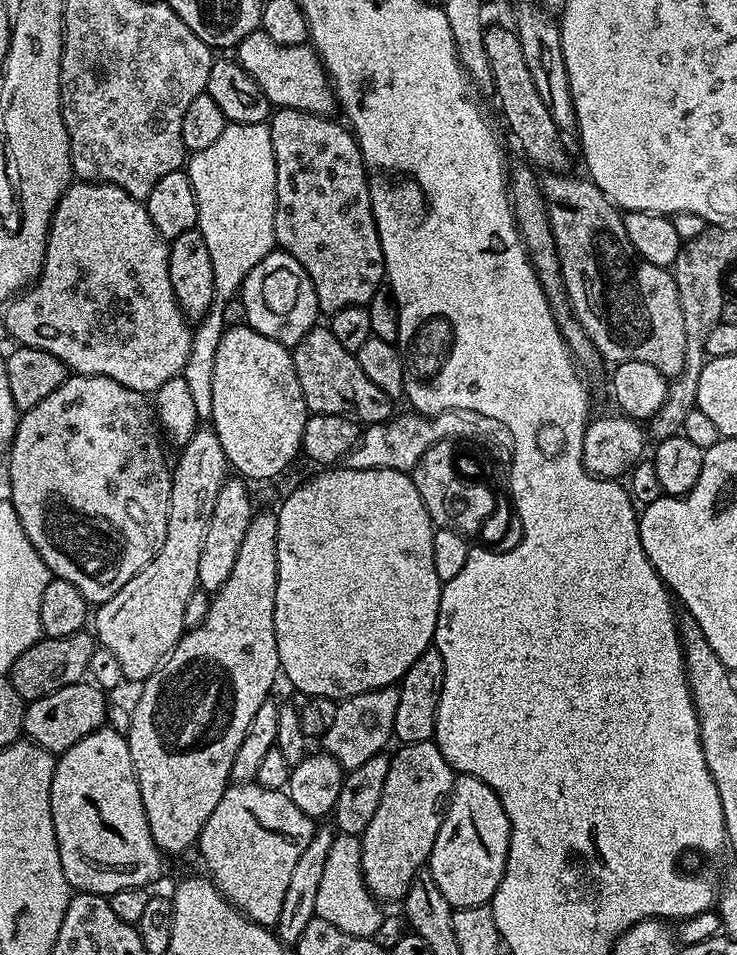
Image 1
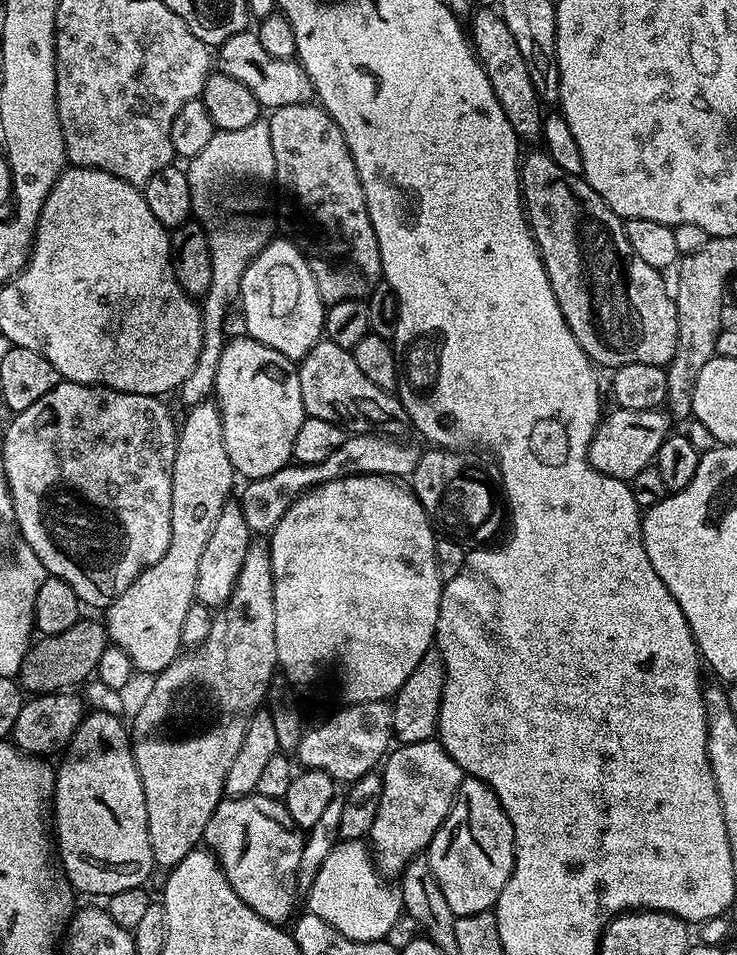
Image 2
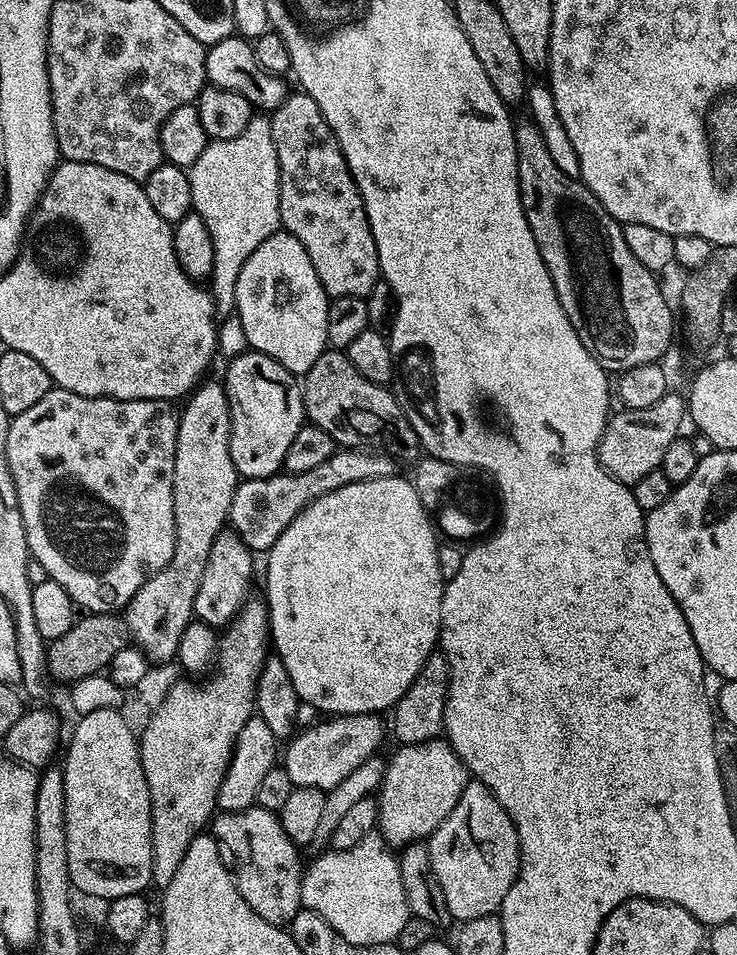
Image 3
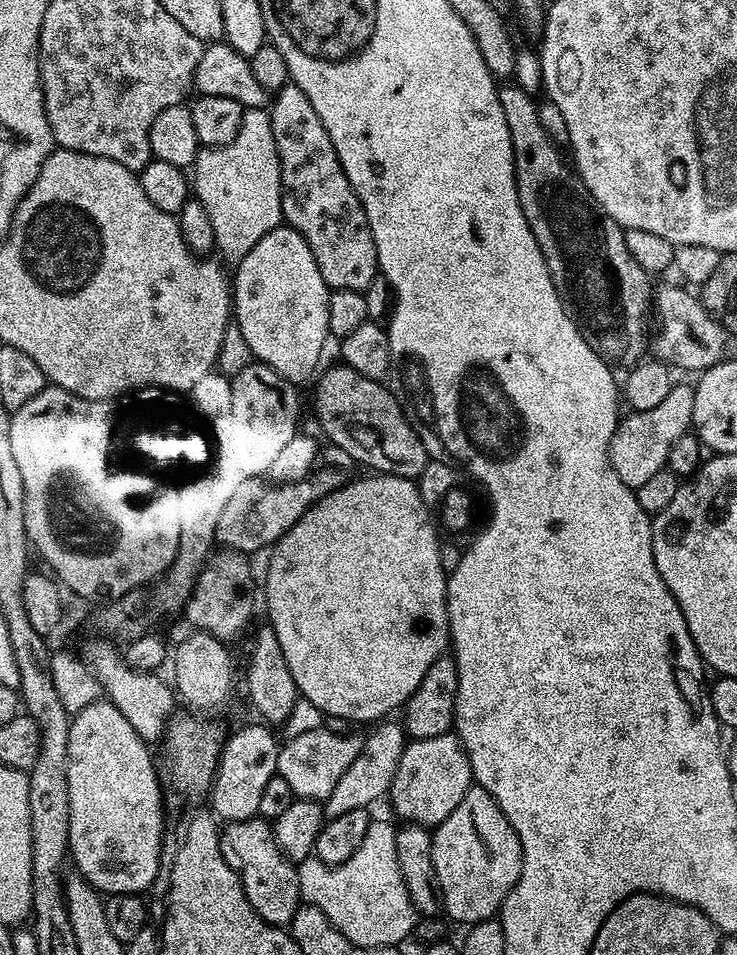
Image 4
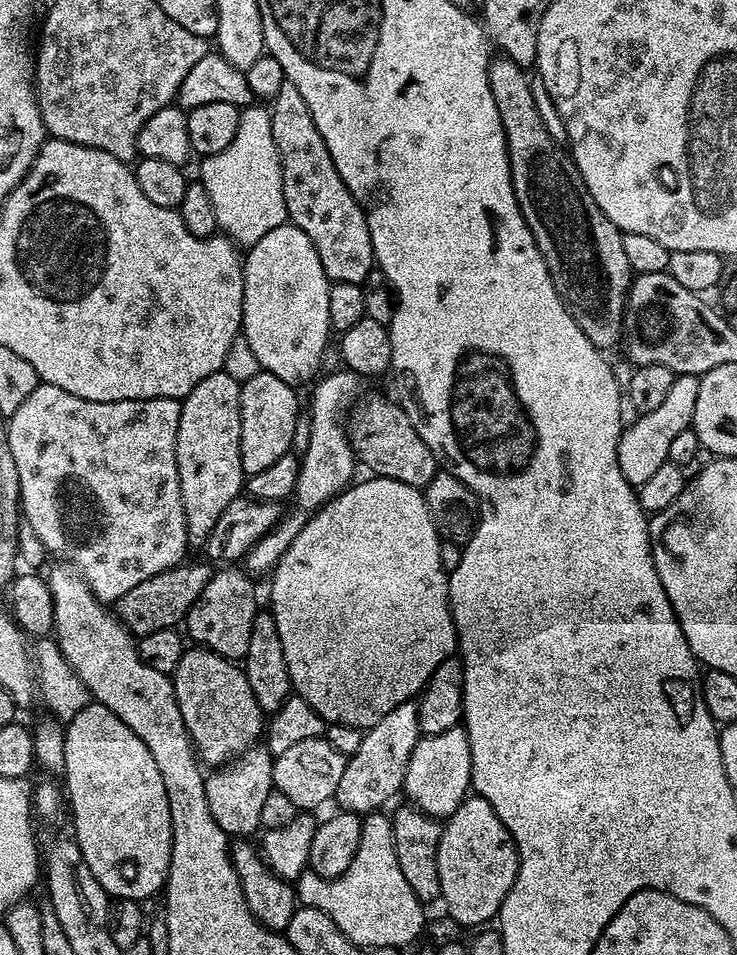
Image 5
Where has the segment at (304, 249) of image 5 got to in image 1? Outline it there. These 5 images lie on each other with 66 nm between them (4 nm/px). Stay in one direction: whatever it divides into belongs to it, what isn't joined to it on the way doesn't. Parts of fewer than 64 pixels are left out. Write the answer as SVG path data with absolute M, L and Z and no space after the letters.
M273 250L269 256L262 258L250 274L246 274L244 284L238 293L244 299L244 316L248 327L274 338L274 342L283 344L291 350L310 329L317 327L316 316L321 315L310 274L286 250Z

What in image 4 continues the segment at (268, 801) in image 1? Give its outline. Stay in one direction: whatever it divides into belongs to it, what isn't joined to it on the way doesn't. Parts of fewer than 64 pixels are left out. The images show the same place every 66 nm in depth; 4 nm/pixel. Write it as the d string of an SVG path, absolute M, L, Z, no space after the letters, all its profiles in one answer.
M263 818L225 823L220 833L220 849L226 862L239 874L244 897L248 899L252 909L267 924L291 925L294 914L302 906L297 865L281 854L271 823Z

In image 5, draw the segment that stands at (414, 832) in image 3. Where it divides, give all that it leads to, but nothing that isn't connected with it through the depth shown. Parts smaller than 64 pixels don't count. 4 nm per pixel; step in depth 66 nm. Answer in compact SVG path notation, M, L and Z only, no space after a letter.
M463 726L446 730L446 734L421 736L414 746L414 754L410 754L410 762L406 766L406 778L402 789L408 795L407 803L413 808L420 808L428 816L447 818L458 810L458 806L469 795L472 786L472 759L470 758L470 742L468 732Z

